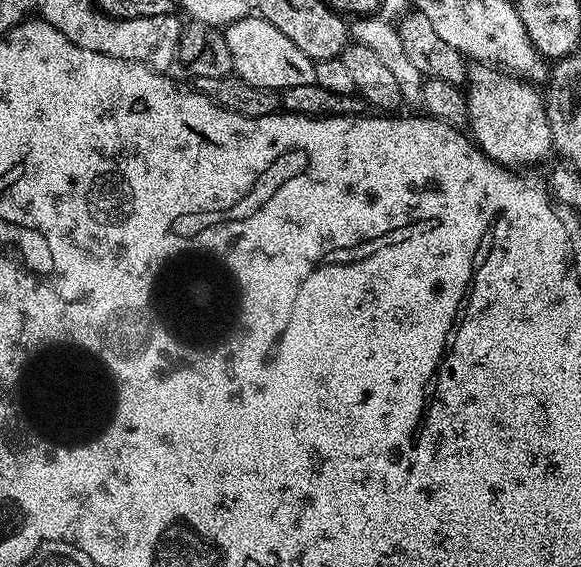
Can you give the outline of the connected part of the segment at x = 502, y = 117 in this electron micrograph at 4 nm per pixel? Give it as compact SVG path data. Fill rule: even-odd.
M473 65L467 71L467 113L468 130L474 143L489 159L495 160L500 167L510 169L529 169L532 163L545 159L554 150L551 125L547 121L545 100L540 90L536 91L532 82L516 78L493 65Z

